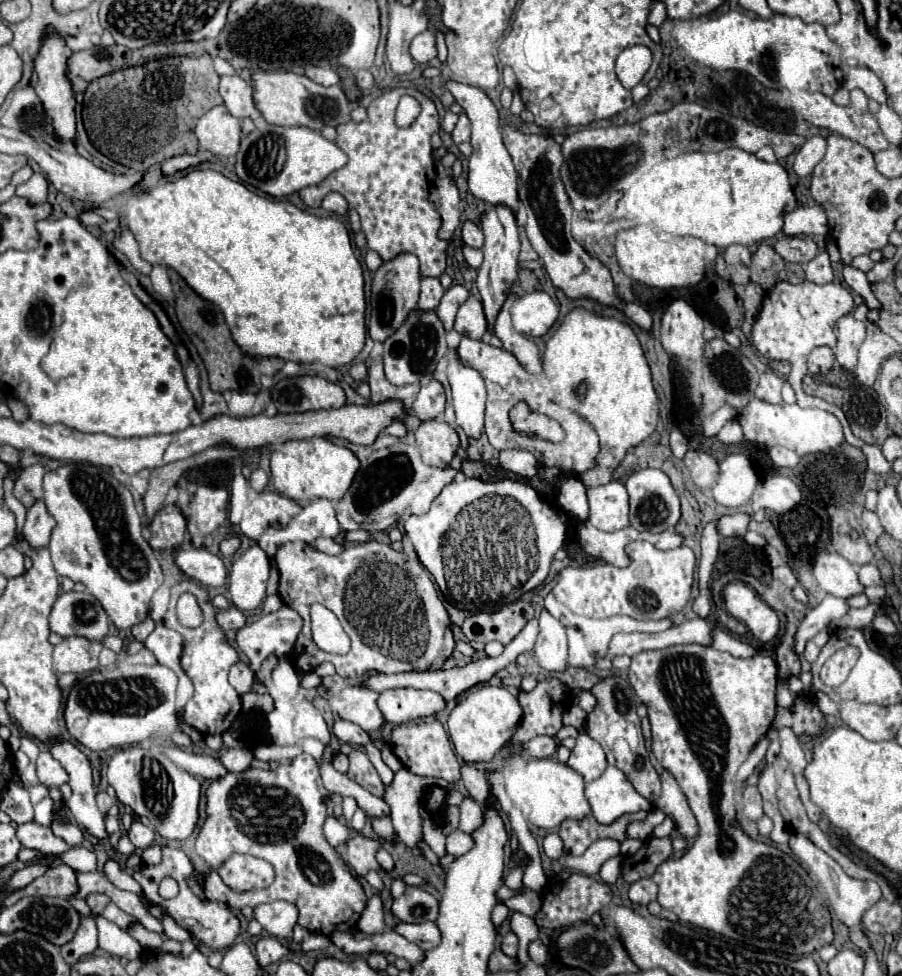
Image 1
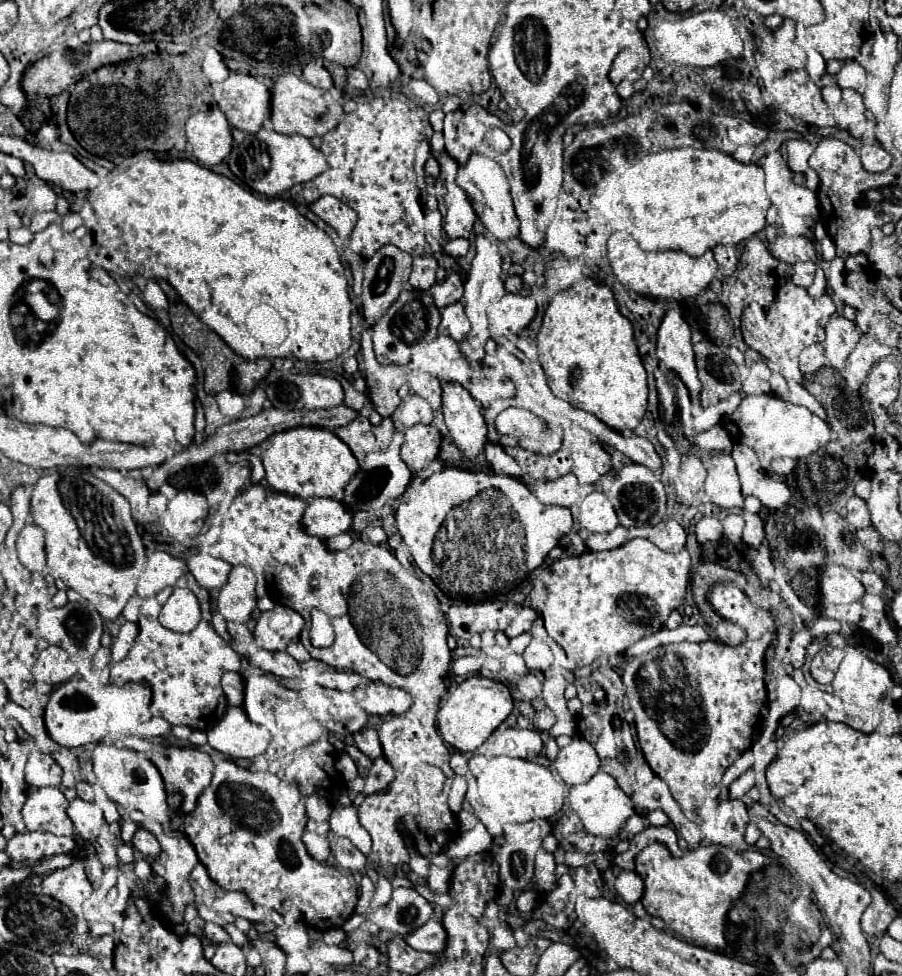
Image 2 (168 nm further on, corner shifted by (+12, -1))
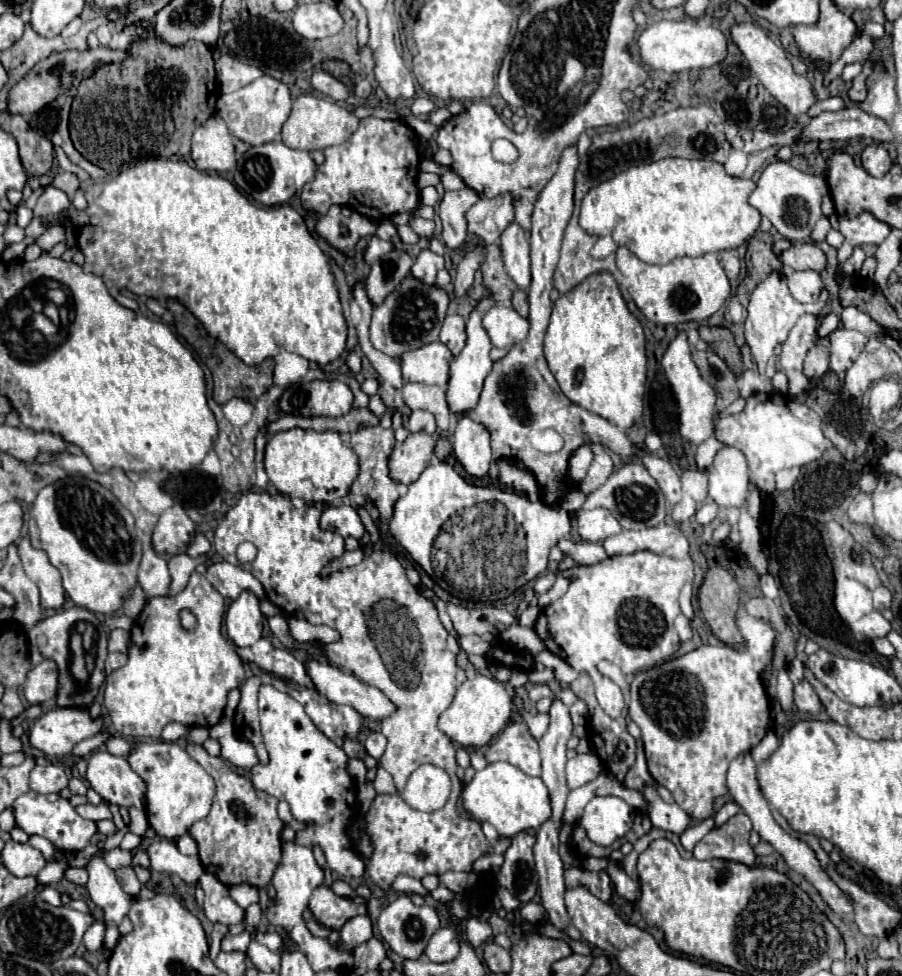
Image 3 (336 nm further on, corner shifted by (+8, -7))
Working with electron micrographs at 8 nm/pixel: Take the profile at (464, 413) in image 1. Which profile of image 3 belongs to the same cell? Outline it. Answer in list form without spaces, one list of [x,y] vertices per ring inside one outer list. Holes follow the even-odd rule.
[[[460,416],[456,418],[452,442],[454,442],[456,460],[462,464],[466,474],[484,478],[492,462],[488,430],[482,424],[474,422],[472,418]]]

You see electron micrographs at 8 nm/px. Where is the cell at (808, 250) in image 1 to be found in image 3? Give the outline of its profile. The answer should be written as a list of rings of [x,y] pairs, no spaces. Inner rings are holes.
[[[796,242],[792,248],[784,250],[780,256],[782,264],[792,270],[814,270],[822,272],[826,268],[824,252],[812,242]]]

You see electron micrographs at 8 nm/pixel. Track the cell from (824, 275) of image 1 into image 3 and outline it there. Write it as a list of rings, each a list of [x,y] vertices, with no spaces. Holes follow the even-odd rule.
[[[804,270],[804,272],[790,272],[788,274],[788,286],[792,296],[802,304],[814,304],[820,298],[822,292],[822,280],[818,272]]]

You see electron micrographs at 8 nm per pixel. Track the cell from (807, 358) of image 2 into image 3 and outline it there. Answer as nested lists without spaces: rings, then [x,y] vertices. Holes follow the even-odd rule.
[[[816,344],[810,348],[806,360],[804,360],[804,374],[808,378],[820,378],[828,370],[828,346]]]

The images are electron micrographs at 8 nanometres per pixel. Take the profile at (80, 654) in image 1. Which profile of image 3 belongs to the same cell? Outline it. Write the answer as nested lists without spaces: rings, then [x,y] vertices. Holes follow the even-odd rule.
[[[44,660],[42,664],[34,666],[24,682],[22,694],[28,704],[42,704],[56,696],[58,686],[58,668],[52,660]]]

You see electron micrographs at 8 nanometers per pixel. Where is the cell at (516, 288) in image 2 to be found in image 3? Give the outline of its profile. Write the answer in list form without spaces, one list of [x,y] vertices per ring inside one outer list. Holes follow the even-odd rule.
[[[516,290],[512,296],[512,308],[520,314],[520,316],[528,316],[528,296],[524,290]]]

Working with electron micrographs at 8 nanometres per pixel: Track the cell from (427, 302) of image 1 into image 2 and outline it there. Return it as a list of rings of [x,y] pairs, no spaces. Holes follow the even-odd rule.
[[[432,256],[414,258],[412,274],[410,274],[410,288],[412,290],[430,290],[436,282],[436,270],[438,270],[438,264]]]

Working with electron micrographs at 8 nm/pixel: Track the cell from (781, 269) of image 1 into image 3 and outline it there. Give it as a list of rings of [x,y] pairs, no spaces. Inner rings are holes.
[[[750,238],[750,240],[748,240],[748,254],[750,254],[752,268],[756,270],[754,274],[758,276],[760,282],[762,282],[770,272],[782,268],[782,262],[774,256],[772,248],[770,248],[764,240],[760,240],[760,238]]]

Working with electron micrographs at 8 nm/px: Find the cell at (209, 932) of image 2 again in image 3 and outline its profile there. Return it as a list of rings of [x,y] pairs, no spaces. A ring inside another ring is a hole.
[[[244,930],[244,932],[238,934],[238,936],[226,934],[224,940],[222,940],[222,950],[224,950],[224,952],[232,952],[232,950],[246,952],[248,944],[250,944],[250,932],[248,932],[248,930]]]

